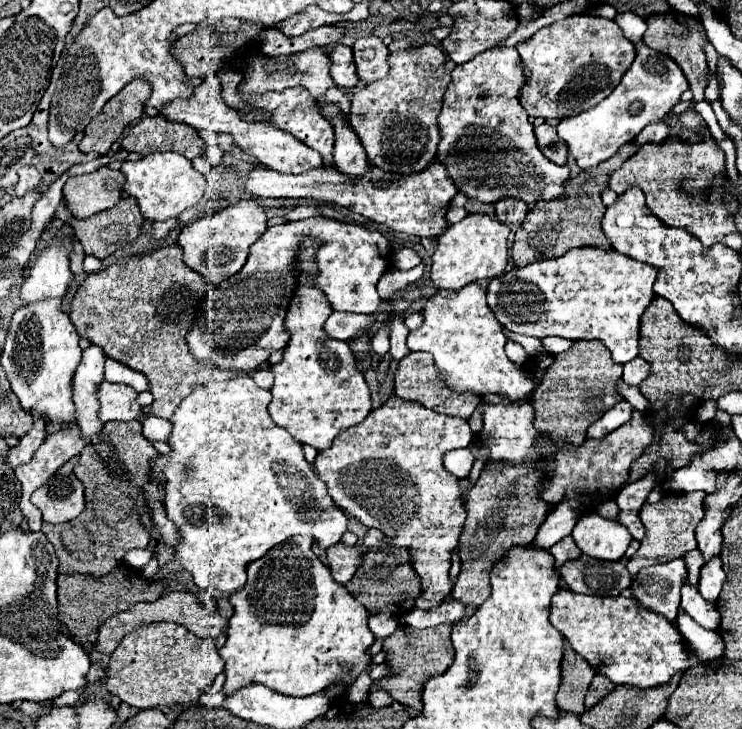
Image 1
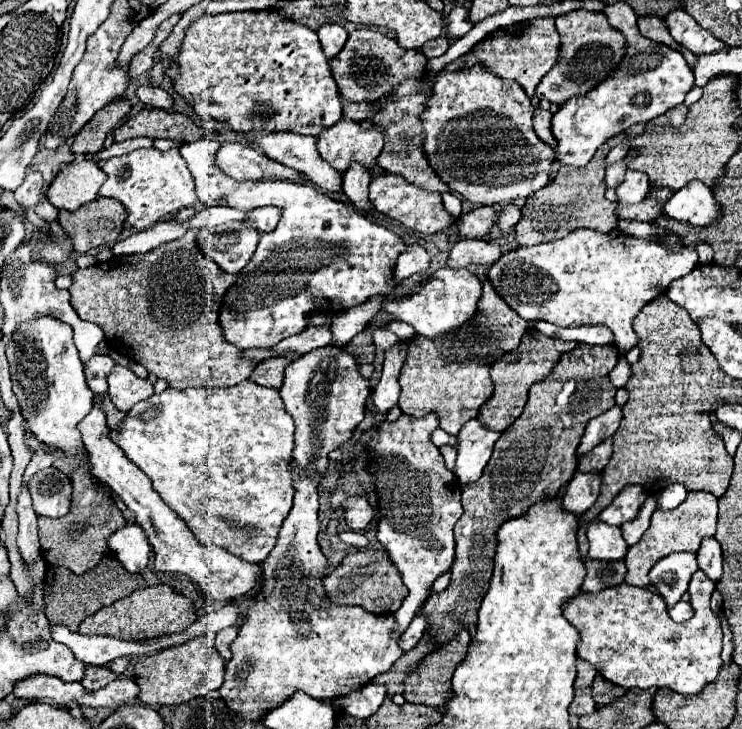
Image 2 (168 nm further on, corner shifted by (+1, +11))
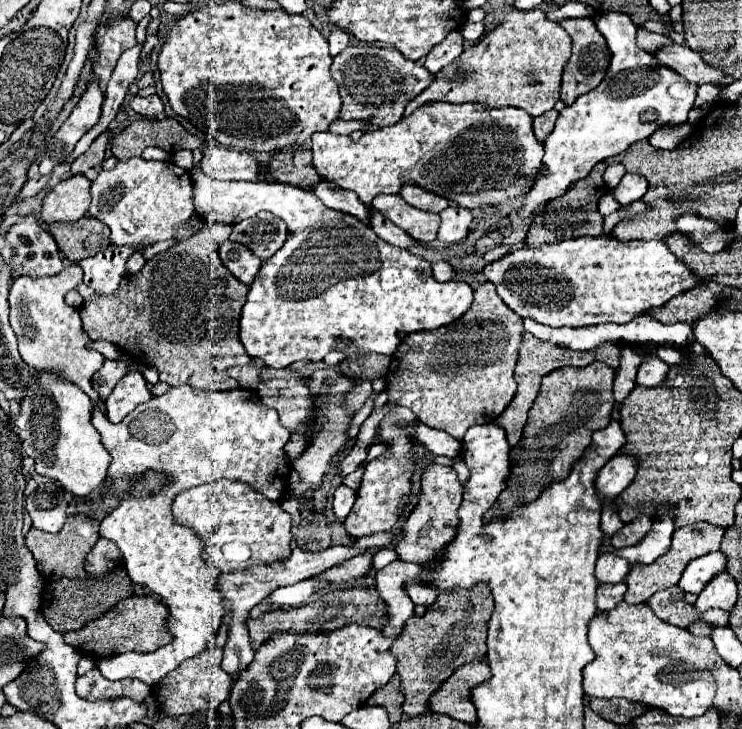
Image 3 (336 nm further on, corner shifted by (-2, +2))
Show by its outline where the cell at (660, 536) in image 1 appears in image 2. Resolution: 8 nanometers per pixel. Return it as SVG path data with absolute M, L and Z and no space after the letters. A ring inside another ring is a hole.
M689 492L685 502L681 502L673 510L657 508L651 516L649 530L635 546L629 548L629 552L625 556L625 564L627 564L625 582L631 586L641 586L641 588L649 586L647 574L657 560L661 560L673 552L697 552L701 538L713 536L715 526L717 526L717 498L709 496L707 492Z

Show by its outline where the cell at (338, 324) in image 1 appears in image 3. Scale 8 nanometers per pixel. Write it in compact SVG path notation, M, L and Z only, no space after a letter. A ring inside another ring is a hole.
M252 359L250 365L230 367L230 369L228 369L228 375L230 375L232 379L236 379L240 387L244 387L244 389L256 389L256 385L258 385L258 381L260 381L258 375L260 375L260 371L262 371L264 367L266 367L264 363L260 363L258 359Z

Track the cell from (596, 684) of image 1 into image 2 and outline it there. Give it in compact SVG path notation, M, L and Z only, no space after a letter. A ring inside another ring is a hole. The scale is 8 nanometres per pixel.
M595 676L593 680L593 700L597 702L597 706L605 706L611 700L619 698L625 694L625 688L617 686L617 684L609 684L607 680L603 680L603 676Z

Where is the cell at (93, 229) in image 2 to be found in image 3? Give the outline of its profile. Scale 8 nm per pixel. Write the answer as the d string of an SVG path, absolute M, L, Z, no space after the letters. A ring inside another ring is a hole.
M84 217L76 223L52 223L46 231L54 237L64 257L74 263L92 257L110 245L108 227L94 217Z

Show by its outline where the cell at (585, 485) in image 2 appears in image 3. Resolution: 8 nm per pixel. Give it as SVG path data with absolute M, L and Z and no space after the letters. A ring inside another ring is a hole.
M618 453L614 459L610 459L596 479L596 491L600 493L600 497L610 499L620 495L628 487L628 483L634 481L638 465L640 461L636 457L632 459L632 455L624 453Z

